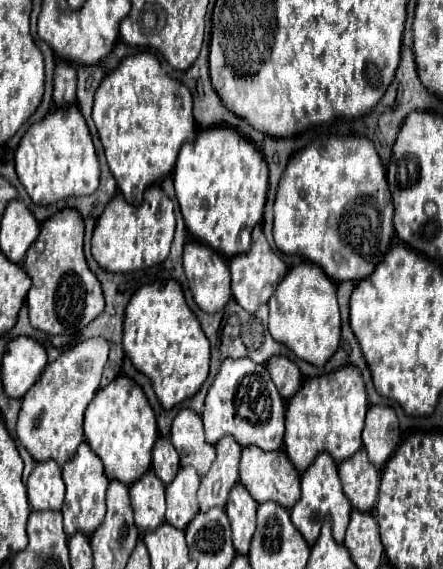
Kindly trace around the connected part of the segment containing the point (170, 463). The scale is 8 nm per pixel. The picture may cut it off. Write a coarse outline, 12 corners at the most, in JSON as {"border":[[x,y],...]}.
{"border":[[167,437],[153,447],[151,469],[165,485],[179,471],[179,455]]}

